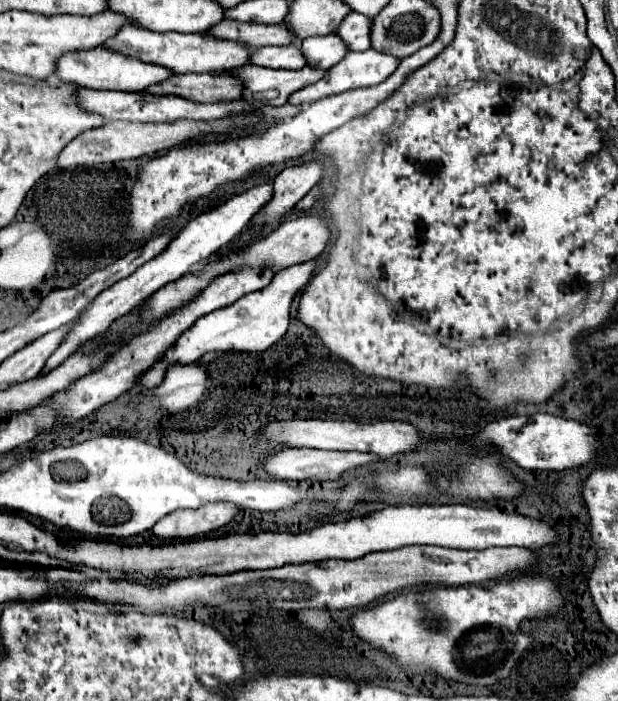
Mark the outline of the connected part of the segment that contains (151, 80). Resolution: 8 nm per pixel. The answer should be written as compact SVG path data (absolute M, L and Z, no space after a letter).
M98 47L84 53L66 53L58 61L58 79L76 83L80 87L88 89L112 89L112 91L144 91L148 85L158 85L160 81L166 81L166 77L174 77L170 69L164 69L162 65L142 63L140 59L128 57L120 51Z

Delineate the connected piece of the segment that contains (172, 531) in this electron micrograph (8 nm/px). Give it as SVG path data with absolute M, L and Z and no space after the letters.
M230 501L208 503L200 509L180 509L162 517L152 527L152 533L160 539L192 539L224 527L236 517L238 511L238 505L232 505Z

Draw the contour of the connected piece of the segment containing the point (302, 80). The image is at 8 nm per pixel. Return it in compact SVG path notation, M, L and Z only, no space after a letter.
M246 65L242 69L232 69L244 81L244 99L254 103L256 107L264 105L284 105L296 89L304 85L312 85L312 81L320 81L326 69L304 69L288 71L288 69L260 69L256 65Z

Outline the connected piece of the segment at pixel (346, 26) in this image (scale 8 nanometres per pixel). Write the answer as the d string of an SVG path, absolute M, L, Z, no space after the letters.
M350 13L336 31L348 45L350 51L366 51L370 49L370 33L372 33L372 19L360 17L360 13Z

